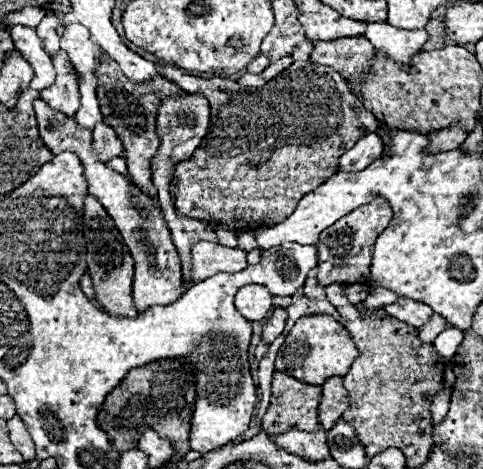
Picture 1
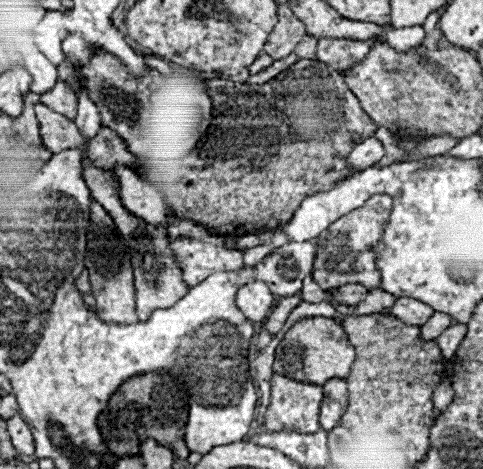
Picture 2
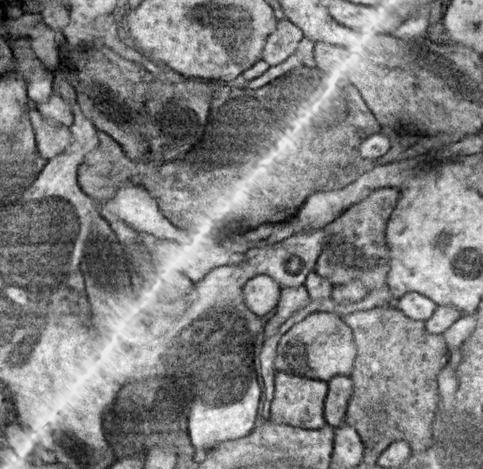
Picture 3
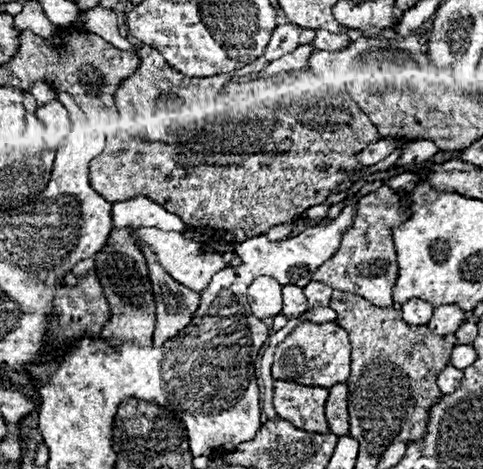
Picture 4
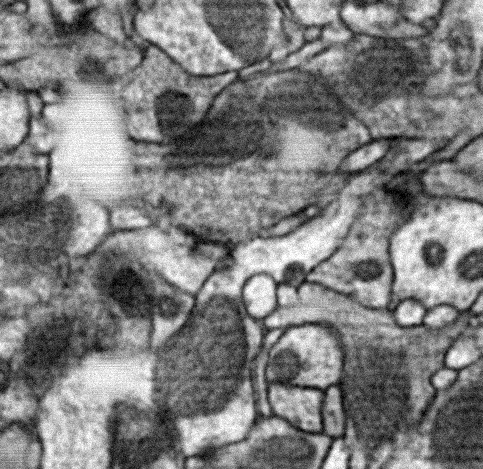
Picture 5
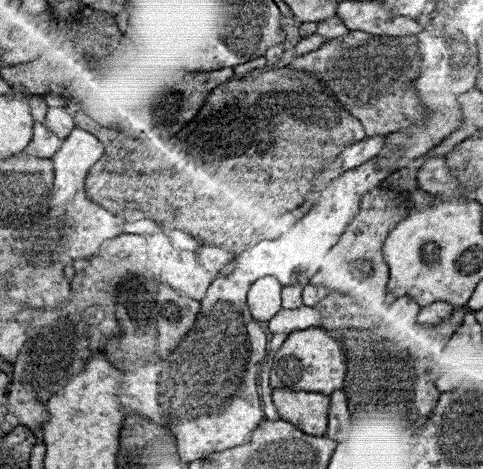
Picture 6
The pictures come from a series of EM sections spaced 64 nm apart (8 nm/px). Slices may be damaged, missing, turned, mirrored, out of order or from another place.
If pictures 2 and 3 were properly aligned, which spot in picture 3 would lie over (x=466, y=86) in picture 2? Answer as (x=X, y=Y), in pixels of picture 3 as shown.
(x=470, y=81)

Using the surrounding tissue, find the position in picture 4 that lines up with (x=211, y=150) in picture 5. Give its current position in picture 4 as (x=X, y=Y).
(x=216, y=149)

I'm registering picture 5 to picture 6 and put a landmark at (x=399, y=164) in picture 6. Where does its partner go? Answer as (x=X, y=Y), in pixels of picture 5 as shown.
(x=404, y=168)

